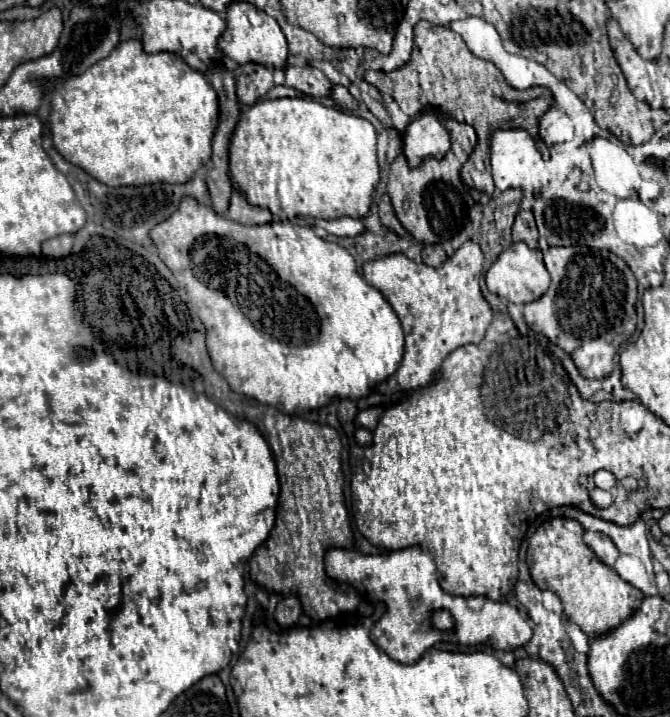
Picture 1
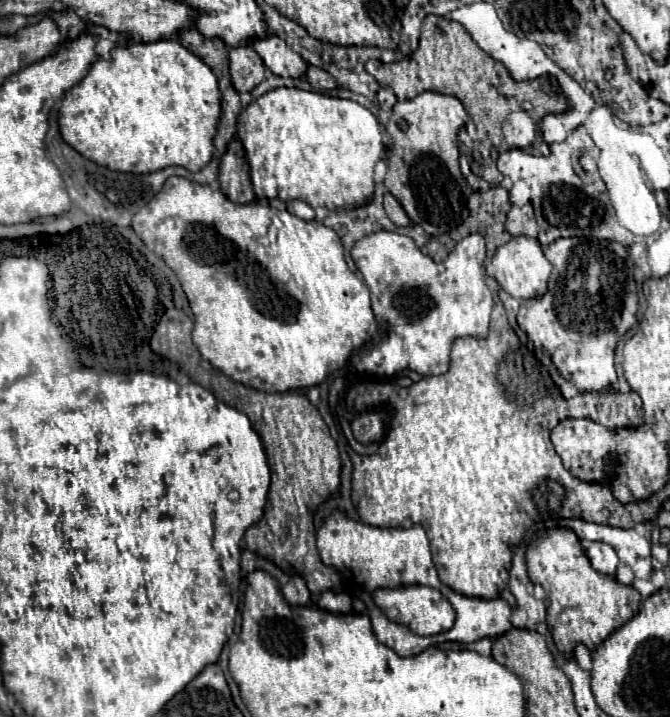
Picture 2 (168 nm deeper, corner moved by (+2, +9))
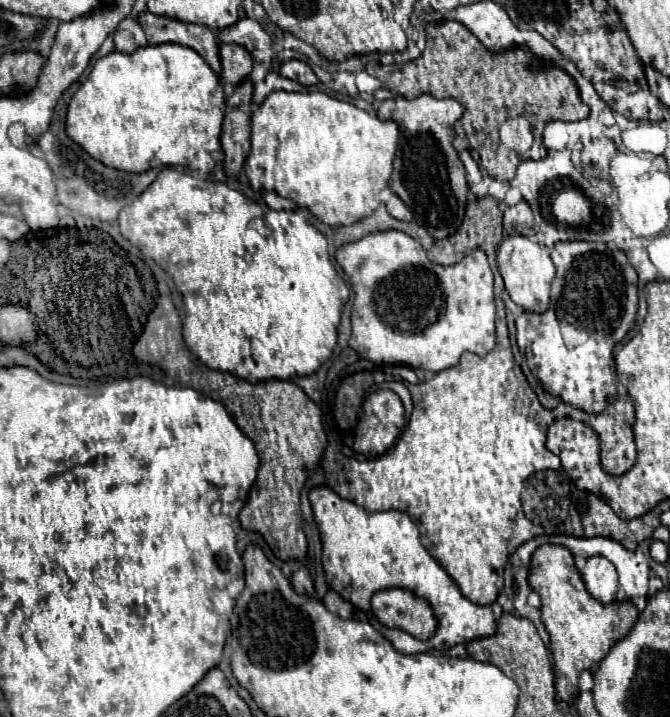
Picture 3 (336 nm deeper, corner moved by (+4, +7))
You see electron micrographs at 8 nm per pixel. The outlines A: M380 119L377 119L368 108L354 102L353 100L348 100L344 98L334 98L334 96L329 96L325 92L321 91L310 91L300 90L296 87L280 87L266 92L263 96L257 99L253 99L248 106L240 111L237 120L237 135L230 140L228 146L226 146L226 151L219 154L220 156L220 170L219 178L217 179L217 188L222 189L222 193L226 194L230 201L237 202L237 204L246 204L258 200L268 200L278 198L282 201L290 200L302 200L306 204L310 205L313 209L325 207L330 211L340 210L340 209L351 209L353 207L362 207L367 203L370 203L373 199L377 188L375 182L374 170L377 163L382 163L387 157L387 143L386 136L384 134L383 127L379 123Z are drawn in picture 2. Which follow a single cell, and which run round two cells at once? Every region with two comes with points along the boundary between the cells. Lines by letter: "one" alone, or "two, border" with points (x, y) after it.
A: two, border (238, 135), (245, 153), (252, 189), (256, 198)

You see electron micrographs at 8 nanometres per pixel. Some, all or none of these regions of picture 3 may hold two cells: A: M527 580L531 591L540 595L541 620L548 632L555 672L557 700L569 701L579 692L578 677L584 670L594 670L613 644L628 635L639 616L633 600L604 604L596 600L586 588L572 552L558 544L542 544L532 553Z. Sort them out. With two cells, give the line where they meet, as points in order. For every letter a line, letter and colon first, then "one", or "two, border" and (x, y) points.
A: one

